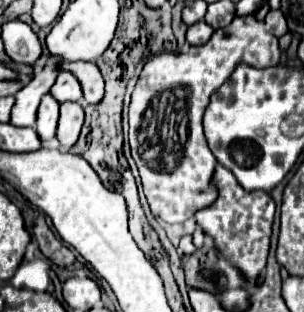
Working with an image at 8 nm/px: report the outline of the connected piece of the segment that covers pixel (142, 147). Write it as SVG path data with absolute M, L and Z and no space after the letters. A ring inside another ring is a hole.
M236 16L230 26L218 28L206 44L190 46L186 54L160 52L144 64L132 92L128 138L146 200L156 218L168 224L180 224L198 210L214 204L218 190L214 190L212 182L218 162L202 130L202 116L210 104L210 96L230 78L238 64L266 68L278 62L278 38L268 34L264 22L258 22L254 16Z

